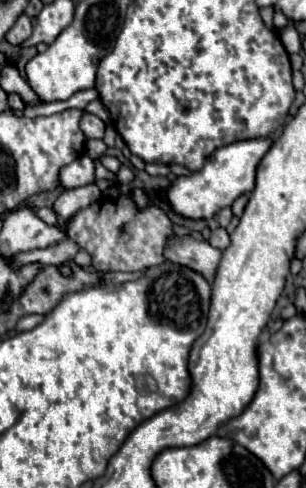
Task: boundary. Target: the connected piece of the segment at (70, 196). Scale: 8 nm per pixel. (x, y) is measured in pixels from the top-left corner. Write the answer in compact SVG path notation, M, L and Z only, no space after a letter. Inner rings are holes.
M95 182L73 188L73 190L65 190L53 204L55 212L59 214L59 218L71 218L75 212L79 212L81 208L87 208L93 202L101 200L101 190L97 188Z

